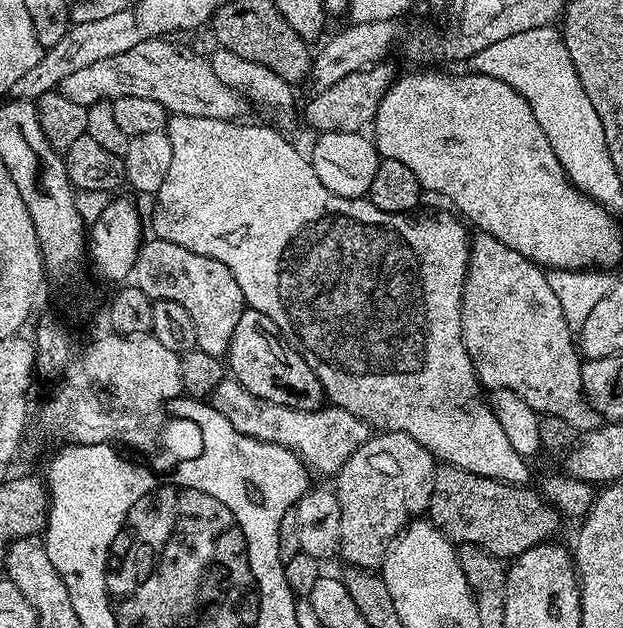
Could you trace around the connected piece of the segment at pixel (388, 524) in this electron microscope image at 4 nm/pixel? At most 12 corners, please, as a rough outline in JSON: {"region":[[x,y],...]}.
{"region":[[371,435],[336,474],[338,552],[381,569],[429,509],[436,457]]}

